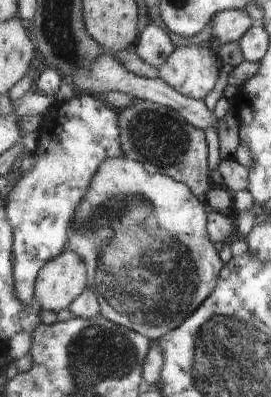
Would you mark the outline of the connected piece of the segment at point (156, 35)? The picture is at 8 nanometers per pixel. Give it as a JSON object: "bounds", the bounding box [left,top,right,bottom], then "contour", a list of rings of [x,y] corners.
{"bounds":[135,22,177,67],"contour":[[[151,22],[141,32],[135,48],[149,64],[162,67],[172,58],[177,47],[171,38],[171,34],[165,32],[165,28]]]}

